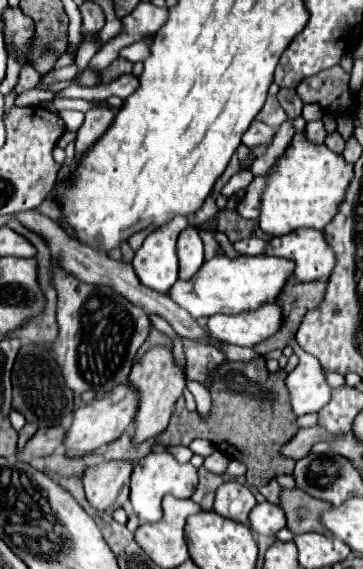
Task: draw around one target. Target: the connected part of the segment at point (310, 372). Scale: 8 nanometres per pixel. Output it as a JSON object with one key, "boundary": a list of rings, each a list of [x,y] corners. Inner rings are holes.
{"boundary":[[[294,339],[290,341],[290,347],[300,357],[298,367],[286,379],[286,385],[292,395],[292,411],[296,415],[320,411],[322,407],[328,405],[328,401],[332,397],[332,389],[326,383],[324,369],[312,355],[300,351],[300,347],[294,343]]]}

